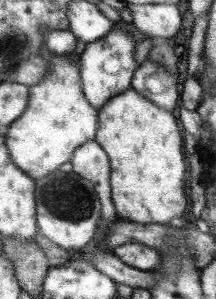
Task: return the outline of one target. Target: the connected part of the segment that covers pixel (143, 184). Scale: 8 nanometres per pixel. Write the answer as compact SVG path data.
M132 88L111 98L100 110L100 129L97 130L95 141L105 150L110 162L112 201L119 218L141 224L165 225L173 218L182 217L190 200L187 200L185 188L187 164L183 164L185 154L183 136L177 126L178 119Z

